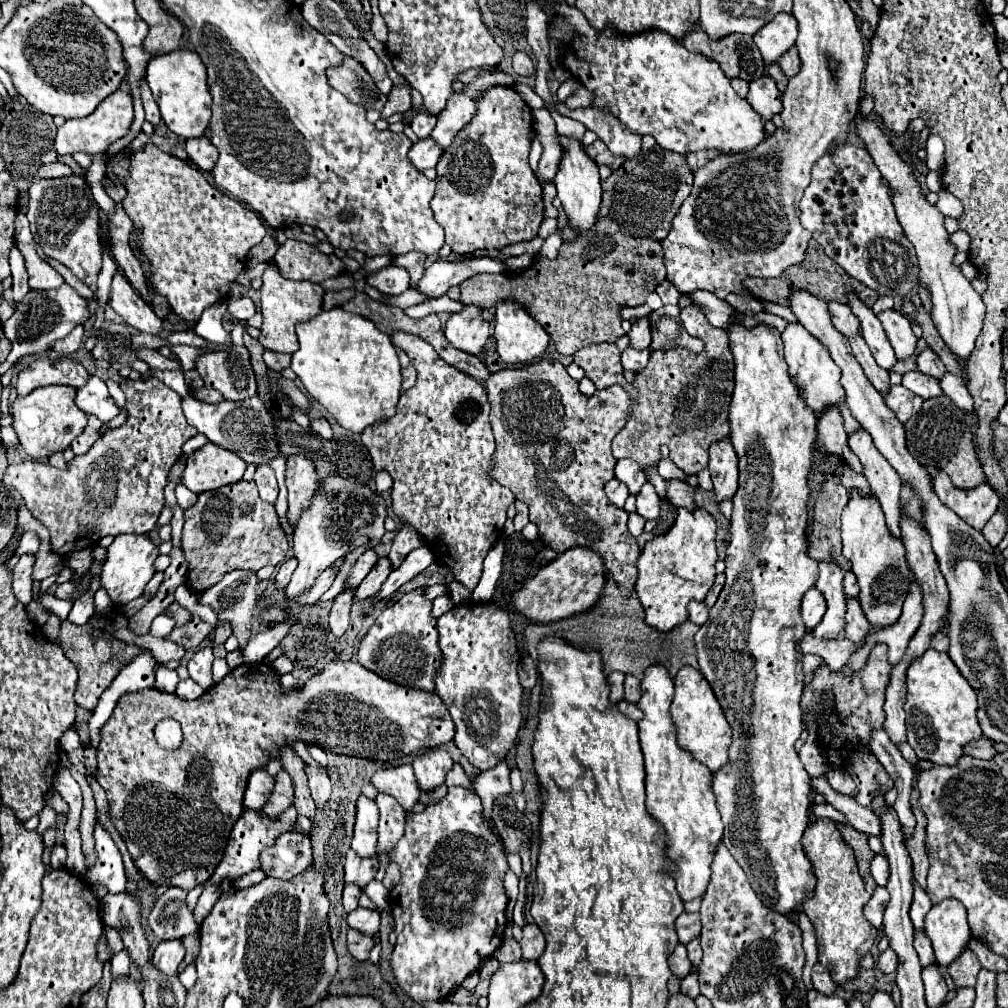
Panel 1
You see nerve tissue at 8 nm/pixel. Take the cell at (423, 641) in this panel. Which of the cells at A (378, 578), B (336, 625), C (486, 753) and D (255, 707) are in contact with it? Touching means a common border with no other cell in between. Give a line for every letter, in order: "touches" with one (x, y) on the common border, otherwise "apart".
A: apart
B: apart
C: touches (440, 654)
D: touches (390, 680)

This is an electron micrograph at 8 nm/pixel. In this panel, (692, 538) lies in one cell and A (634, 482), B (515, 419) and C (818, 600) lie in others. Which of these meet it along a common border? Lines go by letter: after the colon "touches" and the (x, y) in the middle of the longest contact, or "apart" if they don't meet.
A: apart
B: touches (636, 571)
C: apart

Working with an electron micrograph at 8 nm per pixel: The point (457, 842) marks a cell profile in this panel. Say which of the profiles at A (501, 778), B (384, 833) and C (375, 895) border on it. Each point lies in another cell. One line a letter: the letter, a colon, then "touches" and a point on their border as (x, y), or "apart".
A: touches (479, 797)
B: touches (401, 836)
C: touches (388, 900)

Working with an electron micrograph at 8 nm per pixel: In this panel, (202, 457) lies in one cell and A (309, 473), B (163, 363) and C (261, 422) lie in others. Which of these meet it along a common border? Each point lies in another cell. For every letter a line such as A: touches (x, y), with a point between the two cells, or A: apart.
A: apart
B: apart
C: touches (229, 451)

